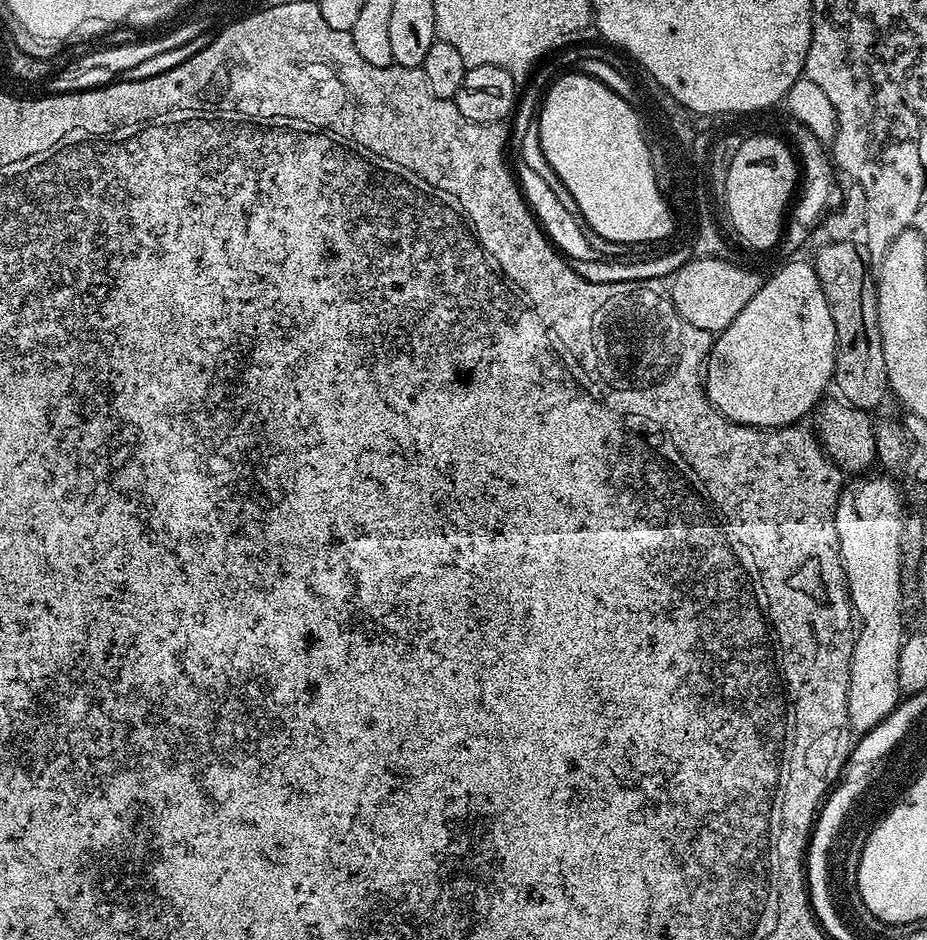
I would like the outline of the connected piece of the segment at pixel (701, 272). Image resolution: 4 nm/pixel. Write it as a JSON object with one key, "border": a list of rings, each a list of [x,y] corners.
{"border":[[[702,257],[696,261],[686,261],[671,277],[672,290],[670,297],[673,306],[690,322],[690,326],[698,326],[698,330],[718,334],[742,314],[746,302],[758,294],[762,276],[743,268],[743,263],[722,261],[718,257]]]}

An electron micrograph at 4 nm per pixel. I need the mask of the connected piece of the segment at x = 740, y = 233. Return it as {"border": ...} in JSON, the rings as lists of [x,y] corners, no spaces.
{"border":[[[776,136],[744,138],[726,174],[728,221],[733,233],[752,250],[772,248],[781,243],[780,231],[784,228],[784,220],[786,224],[786,213],[798,188],[797,157],[793,149],[781,140]]]}

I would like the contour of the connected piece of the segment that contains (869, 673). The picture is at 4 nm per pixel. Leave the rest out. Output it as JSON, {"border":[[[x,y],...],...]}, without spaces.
{"border":[[[864,474],[843,485],[836,503],[836,529],[844,577],[848,582],[848,599],[858,621],[858,635],[852,645],[848,679],[848,721],[853,733],[863,734],[877,727],[895,710],[902,699],[898,686],[898,654],[906,639],[904,632],[904,522],[906,511],[896,484],[887,475]]]}

